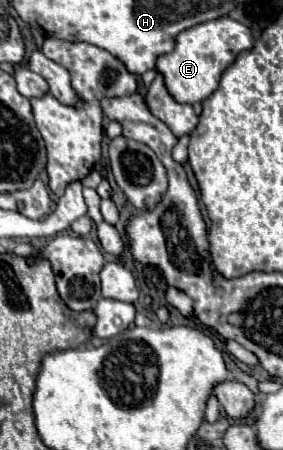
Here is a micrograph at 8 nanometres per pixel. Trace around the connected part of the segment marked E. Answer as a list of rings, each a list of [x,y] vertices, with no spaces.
[[[219,17],[193,25],[177,35],[175,49],[157,59],[157,71],[165,77],[165,85],[177,103],[201,103],[219,85],[221,73],[235,61],[241,51],[253,47],[251,29],[231,17]]]

